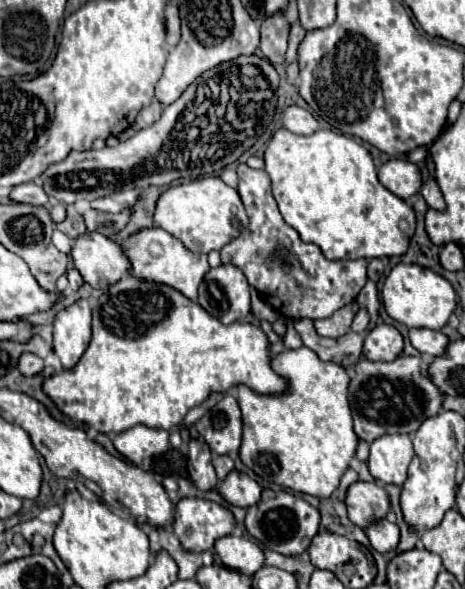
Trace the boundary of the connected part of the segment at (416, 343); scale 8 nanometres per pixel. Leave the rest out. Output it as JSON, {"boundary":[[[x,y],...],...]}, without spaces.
{"boundary":[[[409,329],[409,341],[419,353],[429,357],[437,357],[439,353],[443,353],[449,343],[449,339],[441,331],[431,329]]]}

